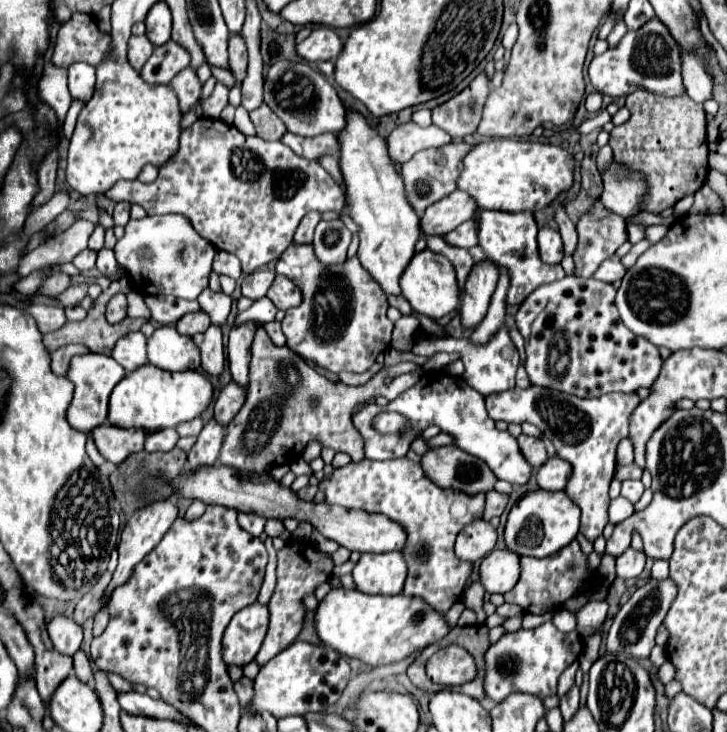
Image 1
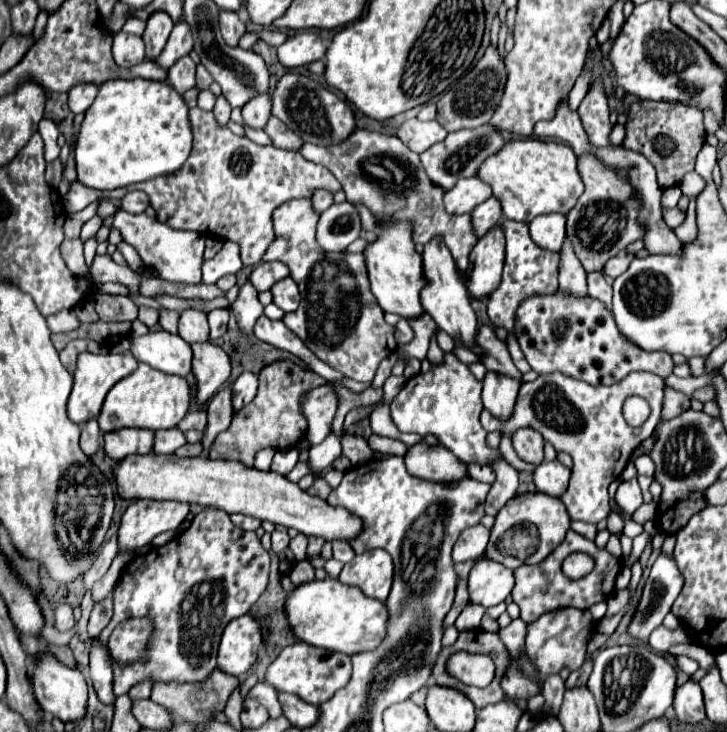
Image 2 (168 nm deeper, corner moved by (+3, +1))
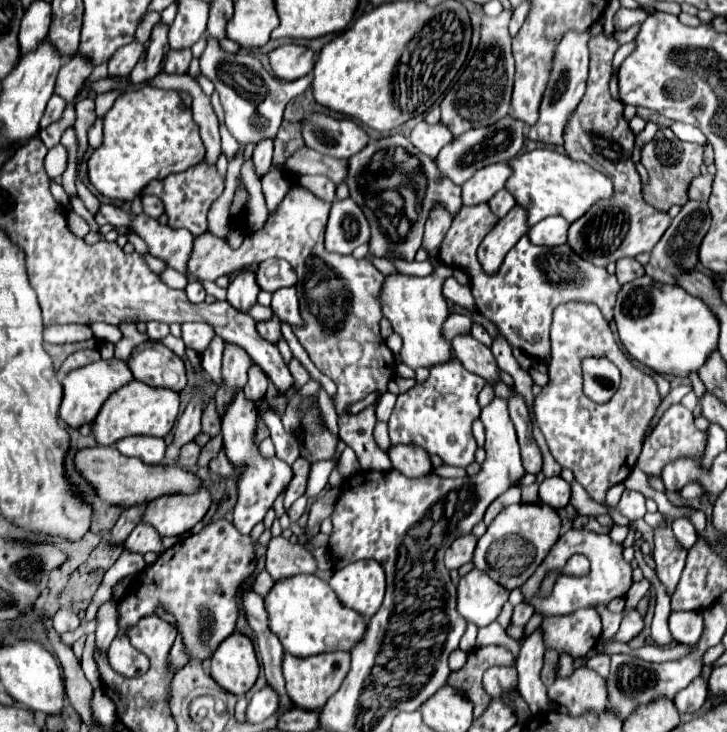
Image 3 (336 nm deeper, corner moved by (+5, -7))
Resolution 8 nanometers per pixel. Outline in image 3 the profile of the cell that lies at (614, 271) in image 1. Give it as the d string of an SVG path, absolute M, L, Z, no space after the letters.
M620 258L616 262L616 276L620 284L628 284L640 276L644 276L644 266L634 258Z

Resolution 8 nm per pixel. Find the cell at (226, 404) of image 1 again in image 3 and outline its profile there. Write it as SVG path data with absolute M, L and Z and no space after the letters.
M252 364L248 370L248 384L244 386L246 398L260 402L266 394L266 386L268 386L268 376L264 374L264 370L258 364Z

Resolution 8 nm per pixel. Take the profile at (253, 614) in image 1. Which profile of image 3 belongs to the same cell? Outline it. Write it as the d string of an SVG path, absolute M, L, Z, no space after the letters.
M230 634L212 656L212 678L226 692L246 694L260 672L254 644L244 634Z

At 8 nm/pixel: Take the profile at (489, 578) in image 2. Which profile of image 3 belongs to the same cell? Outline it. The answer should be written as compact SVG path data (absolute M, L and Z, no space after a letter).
M470 570L458 582L458 612L466 622L488 626L494 622L508 600L508 590L500 588L480 570Z

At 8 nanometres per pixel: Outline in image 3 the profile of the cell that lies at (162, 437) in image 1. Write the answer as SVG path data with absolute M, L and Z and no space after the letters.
M196 442L186 444L186 446L180 450L180 464L182 464L186 470L194 468L194 466L196 466L196 462L198 462L200 450L202 450L202 448L200 448Z

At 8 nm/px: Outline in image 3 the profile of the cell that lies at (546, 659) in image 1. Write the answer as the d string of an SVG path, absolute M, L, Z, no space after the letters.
M582 608L568 616L546 616L542 622L542 630L544 630L546 646L556 648L558 652L566 650L570 656L580 658L580 656L586 656L588 650L594 648L594 644L600 638L600 616L592 608Z

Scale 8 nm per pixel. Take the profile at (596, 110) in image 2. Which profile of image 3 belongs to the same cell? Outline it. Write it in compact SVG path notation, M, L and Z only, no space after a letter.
M600 30L590 38L588 46L590 46L588 88L584 98L568 118L568 124L564 128L564 148L572 160L582 160L592 168L596 168L598 172L610 176L614 182L614 196L608 200L600 200L580 220L576 220L570 226L568 244L576 250L580 258L590 260L598 266L606 266L610 262L616 262L618 258L626 256L634 258L636 254L650 252L670 226L672 218L666 212L660 212L644 202L640 174L636 172L636 166L632 162L636 136L628 120L624 118L624 104L612 98L608 90L608 82L612 76L612 58L620 48L620 44L616 42L614 34L606 36L604 30Z

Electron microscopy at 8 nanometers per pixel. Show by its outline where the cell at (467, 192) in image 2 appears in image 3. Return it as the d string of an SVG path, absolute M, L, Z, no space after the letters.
M508 162L490 164L488 168L480 168L480 172L476 172L462 186L462 202L470 206L488 202L498 190L504 188L510 174L512 174L512 168L508 168Z

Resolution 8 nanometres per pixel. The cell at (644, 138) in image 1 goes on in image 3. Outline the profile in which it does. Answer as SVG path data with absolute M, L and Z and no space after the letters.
M670 128L660 130L656 138L648 142L642 150L642 164L648 170L648 182L642 186L644 200L656 210L664 210L664 212L668 212L668 208L674 204L680 204L680 206L686 204L690 200L688 198L690 182L700 174L702 154L704 154L704 148L700 144L682 142L680 138L674 136Z

